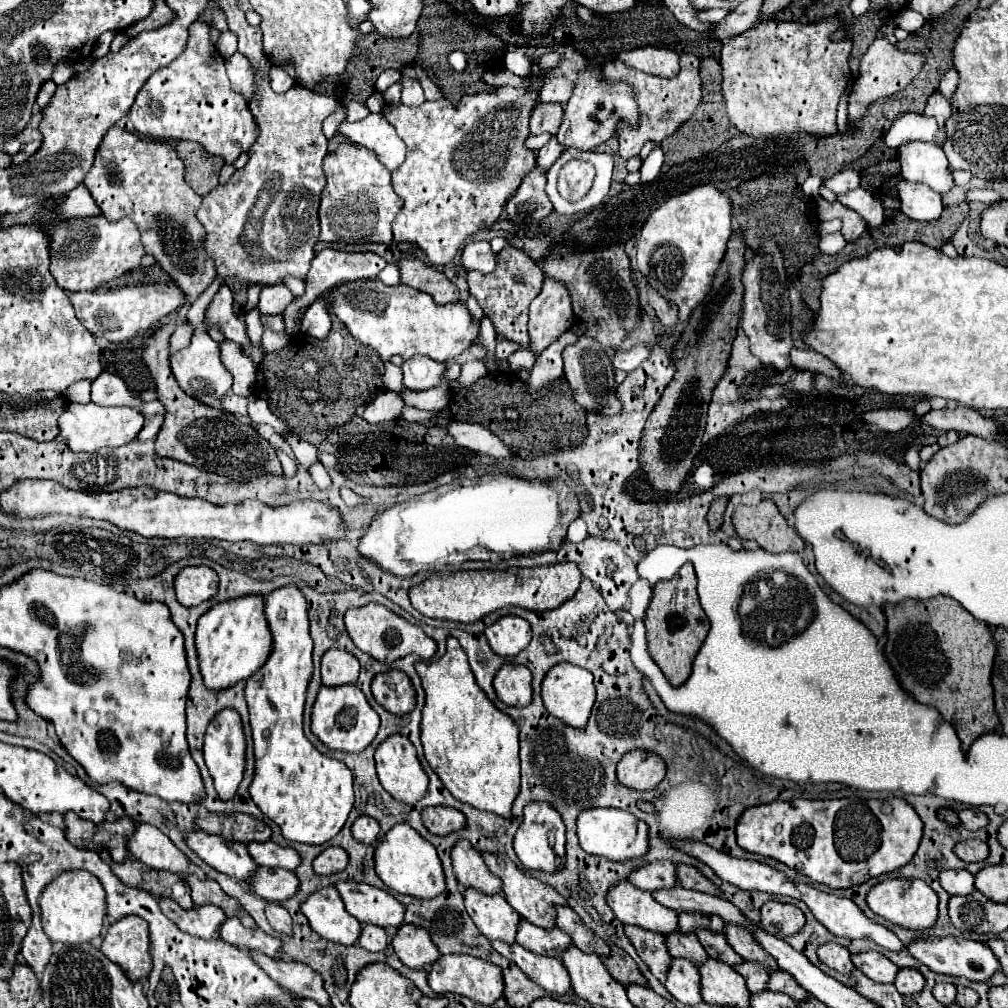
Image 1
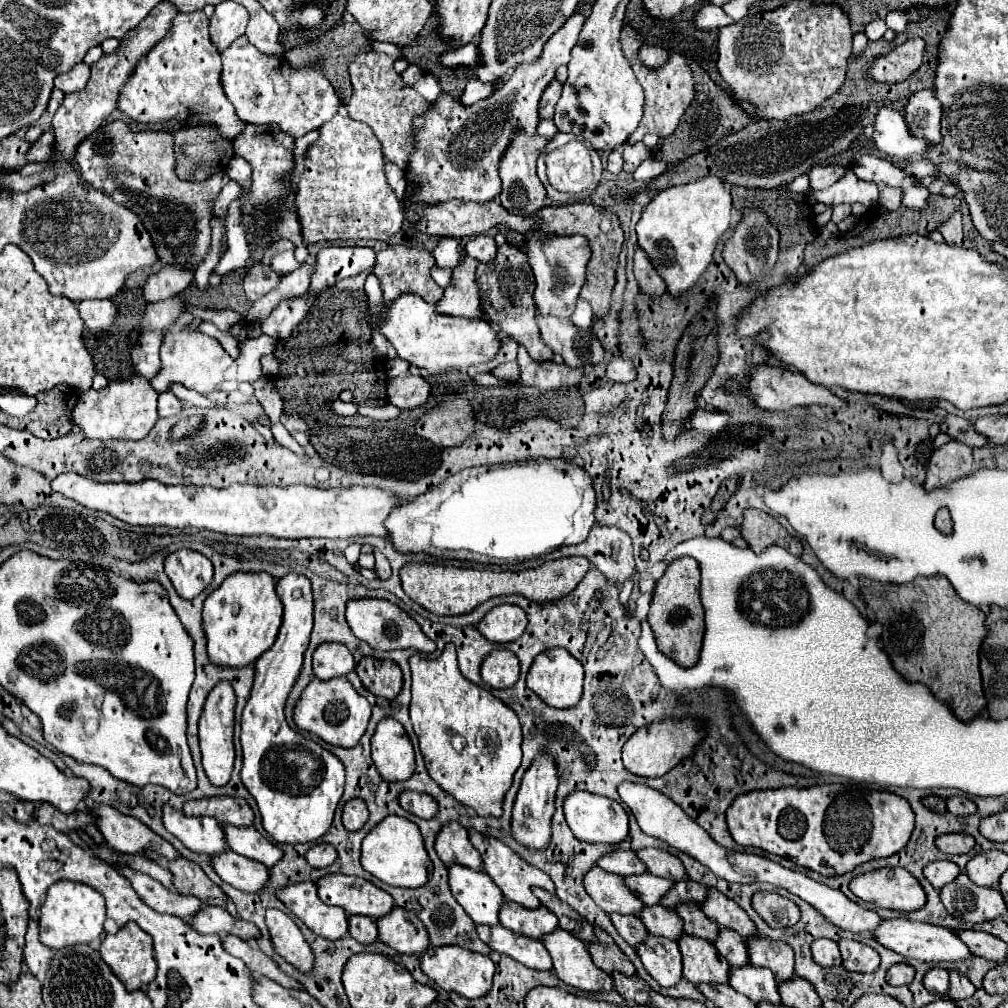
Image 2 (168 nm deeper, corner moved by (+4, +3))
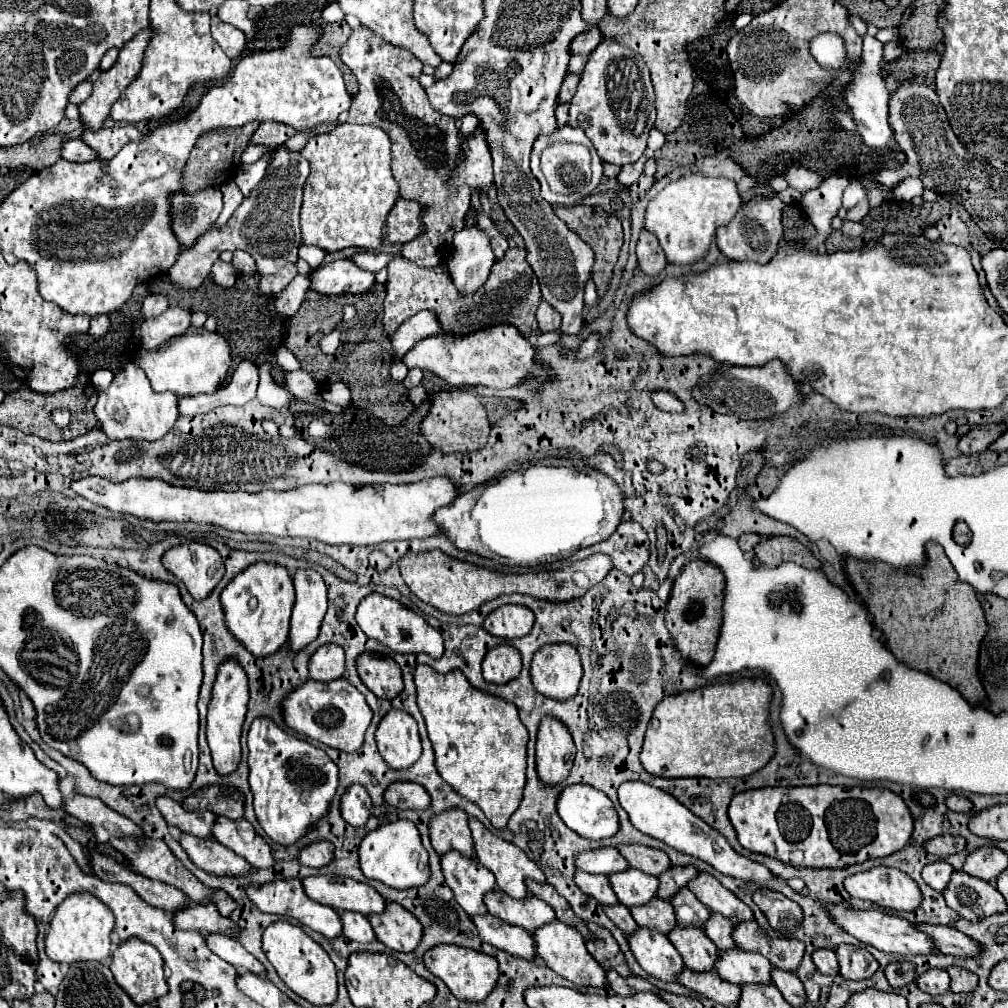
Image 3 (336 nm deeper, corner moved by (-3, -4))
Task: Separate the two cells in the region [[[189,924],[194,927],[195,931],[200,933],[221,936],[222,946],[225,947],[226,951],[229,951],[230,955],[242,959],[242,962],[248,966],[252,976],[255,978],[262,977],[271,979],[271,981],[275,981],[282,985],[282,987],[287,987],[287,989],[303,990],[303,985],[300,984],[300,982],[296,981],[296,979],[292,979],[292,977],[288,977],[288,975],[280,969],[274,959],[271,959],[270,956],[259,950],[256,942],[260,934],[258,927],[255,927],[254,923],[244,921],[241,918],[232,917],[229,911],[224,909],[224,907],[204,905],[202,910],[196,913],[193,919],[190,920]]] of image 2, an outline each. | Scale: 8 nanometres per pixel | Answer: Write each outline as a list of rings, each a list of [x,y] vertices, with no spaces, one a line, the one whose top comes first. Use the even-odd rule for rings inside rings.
[[[204,905],[189,924],[194,927],[195,931],[203,934],[221,937],[225,937],[227,934],[237,935],[240,939],[249,942],[256,943],[260,936],[259,929],[255,927],[254,923],[232,917],[227,909],[219,906]]]
[[[227,934],[227,936],[222,937],[222,946],[230,952],[230,955],[242,959],[242,962],[248,966],[255,978],[271,979],[282,987],[287,987],[287,989],[303,990],[303,985],[296,979],[288,977],[274,959],[259,950],[255,942],[244,941],[237,935]]]

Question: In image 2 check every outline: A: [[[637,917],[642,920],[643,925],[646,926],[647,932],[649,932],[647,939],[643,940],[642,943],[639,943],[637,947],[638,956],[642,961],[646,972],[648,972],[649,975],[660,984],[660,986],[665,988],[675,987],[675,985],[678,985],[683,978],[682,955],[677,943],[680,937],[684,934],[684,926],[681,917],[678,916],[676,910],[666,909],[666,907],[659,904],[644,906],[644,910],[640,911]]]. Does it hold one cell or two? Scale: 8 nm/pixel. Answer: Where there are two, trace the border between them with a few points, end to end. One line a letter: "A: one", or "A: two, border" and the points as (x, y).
A: two, border (649, 934), (659, 935), (676, 942)

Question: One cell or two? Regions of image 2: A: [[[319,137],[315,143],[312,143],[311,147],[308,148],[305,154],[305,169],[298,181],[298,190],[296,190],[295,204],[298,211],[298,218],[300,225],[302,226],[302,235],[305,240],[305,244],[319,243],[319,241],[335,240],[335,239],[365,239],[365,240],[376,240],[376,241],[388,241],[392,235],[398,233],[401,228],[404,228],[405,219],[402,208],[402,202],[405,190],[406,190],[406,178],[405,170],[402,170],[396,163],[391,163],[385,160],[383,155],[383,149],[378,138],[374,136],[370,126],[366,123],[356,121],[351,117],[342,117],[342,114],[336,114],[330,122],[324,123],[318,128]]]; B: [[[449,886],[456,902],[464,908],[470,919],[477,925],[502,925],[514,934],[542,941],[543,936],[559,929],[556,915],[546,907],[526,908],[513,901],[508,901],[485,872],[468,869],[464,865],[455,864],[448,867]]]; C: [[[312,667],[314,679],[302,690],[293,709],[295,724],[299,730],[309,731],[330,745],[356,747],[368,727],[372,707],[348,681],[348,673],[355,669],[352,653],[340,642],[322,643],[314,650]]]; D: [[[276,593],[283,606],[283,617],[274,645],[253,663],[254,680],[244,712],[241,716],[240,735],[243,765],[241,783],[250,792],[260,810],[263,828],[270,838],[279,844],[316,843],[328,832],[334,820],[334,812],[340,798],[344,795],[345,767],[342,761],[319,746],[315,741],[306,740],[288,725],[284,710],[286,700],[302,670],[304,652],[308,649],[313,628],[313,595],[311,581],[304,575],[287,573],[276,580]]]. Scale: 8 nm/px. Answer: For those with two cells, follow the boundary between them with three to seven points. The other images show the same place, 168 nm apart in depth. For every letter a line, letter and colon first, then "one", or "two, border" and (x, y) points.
A: two, border (384, 159), (382, 166), (384, 176), (396, 197), (400, 200)
B: two, border (504, 897), (498, 911), (499, 923)
C: two, border (314, 676), (323, 680), (336, 676), (346, 676)
D: one

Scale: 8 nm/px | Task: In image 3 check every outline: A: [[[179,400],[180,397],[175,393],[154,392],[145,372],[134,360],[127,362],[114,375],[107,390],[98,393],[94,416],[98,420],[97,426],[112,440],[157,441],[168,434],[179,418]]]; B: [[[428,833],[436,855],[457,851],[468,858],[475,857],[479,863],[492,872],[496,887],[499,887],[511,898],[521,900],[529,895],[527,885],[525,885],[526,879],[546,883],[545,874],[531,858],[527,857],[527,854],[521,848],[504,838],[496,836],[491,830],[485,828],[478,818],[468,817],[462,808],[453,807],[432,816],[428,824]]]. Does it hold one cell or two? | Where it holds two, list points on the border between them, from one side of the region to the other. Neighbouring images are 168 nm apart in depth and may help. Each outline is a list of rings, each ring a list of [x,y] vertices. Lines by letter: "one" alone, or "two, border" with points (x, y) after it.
A: one
B: two, border (468, 817), (467, 822), (471, 833), (474, 856)

